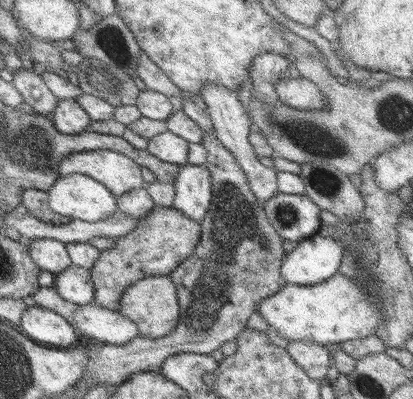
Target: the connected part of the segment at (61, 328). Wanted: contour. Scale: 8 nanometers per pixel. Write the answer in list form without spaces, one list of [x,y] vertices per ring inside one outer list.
[[[27,307],[19,326],[23,334],[41,346],[69,349],[78,344],[79,332],[63,316],[40,307]]]

